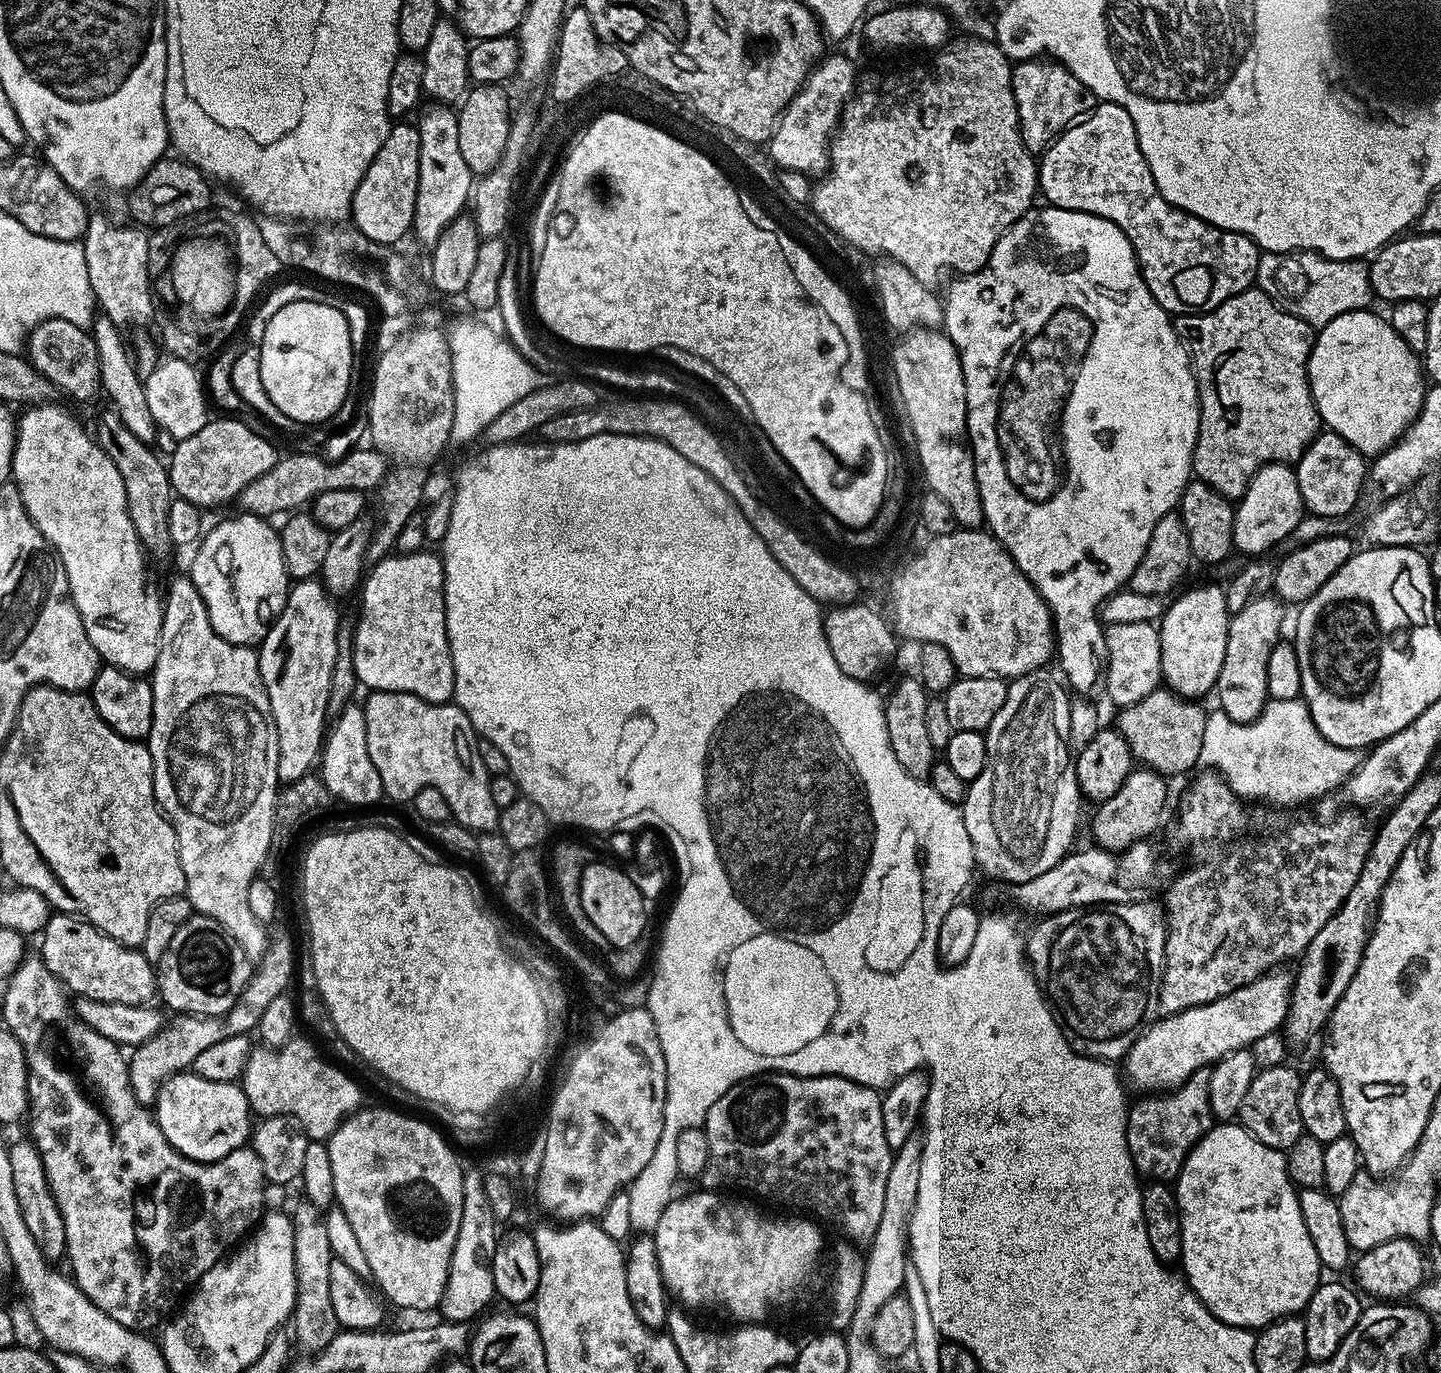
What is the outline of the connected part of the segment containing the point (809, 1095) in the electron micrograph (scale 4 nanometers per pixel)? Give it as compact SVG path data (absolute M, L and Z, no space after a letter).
M769 1072L751 1080L736 1084L706 1114L703 1122L704 1133L710 1142L710 1162L702 1177L703 1187L708 1190L723 1189L723 1184L741 1184L748 1192L756 1196L773 1196L784 1204L793 1204L796 1208L824 1208L832 1220L837 1220L848 1232L856 1236L870 1238L878 1230L878 1218L882 1218L882 1202L886 1202L886 1178L890 1178L890 1166L894 1159L893 1149L886 1142L886 1133L882 1130L881 1093L864 1084L856 1084L841 1076L794 1076L787 1072Z

